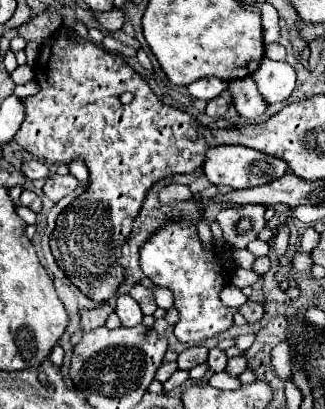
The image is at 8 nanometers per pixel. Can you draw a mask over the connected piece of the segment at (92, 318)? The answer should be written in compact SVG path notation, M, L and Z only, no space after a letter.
M107 303L99 305L95 309L83 309L81 311L81 329L89 331L95 327L101 327L105 323L105 319L109 317L109 313L113 313L113 309Z

